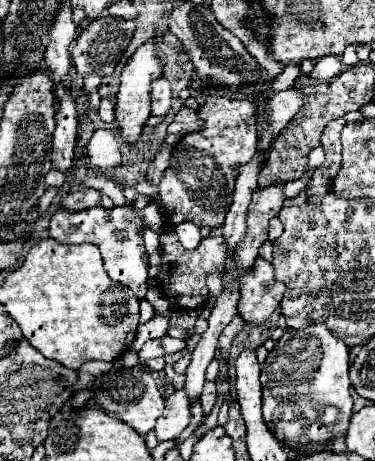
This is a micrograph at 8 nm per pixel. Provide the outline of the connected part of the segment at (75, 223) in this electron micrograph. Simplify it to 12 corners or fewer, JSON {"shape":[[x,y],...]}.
{"shape":[[130,207],[68,213],[48,233],[94,243],[108,277],[146,297],[142,217]]}

